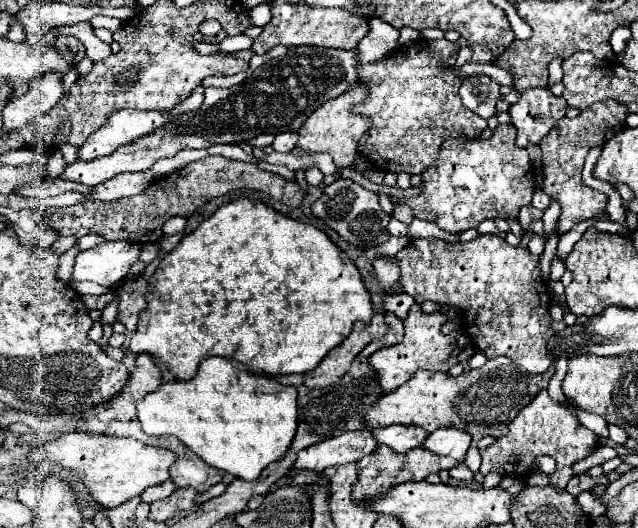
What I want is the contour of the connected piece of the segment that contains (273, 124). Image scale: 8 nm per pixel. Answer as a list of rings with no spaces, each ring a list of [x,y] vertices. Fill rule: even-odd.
[[[297,46],[291,48],[285,58],[275,58],[261,66],[259,70],[253,70],[241,84],[231,86],[231,88],[215,88],[209,86],[205,88],[205,102],[197,112],[183,114],[173,122],[173,126],[165,126],[165,130],[157,130],[157,134],[147,134],[145,138],[139,138],[137,142],[121,146],[117,152],[95,160],[95,162],[73,162],[65,166],[63,174],[59,176],[61,180],[71,180],[79,182],[85,186],[97,186],[115,174],[121,172],[143,172],[149,170],[157,160],[161,158],[171,158],[177,152],[185,148],[209,148],[213,144],[233,144],[241,140],[253,140],[259,134],[281,134],[281,132],[291,132],[299,130],[299,126],[305,122],[305,118],[317,110],[323,102],[335,98],[337,94],[345,92],[349,86],[357,82],[357,62],[353,58],[353,50],[337,50],[337,48],[317,48],[317,46]]]

